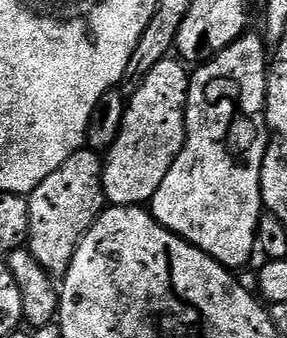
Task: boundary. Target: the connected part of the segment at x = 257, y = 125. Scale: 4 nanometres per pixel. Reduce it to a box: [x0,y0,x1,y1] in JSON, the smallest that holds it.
[150,32,270,271]

